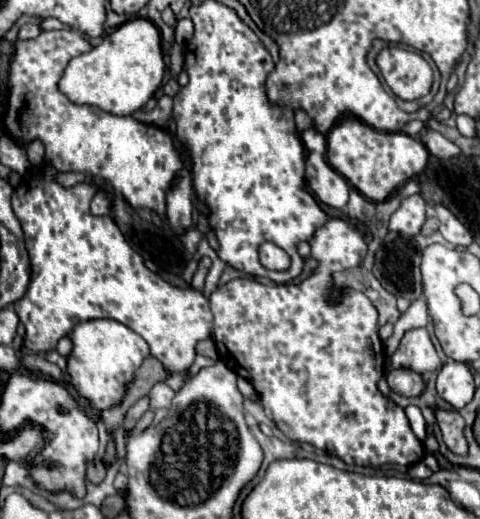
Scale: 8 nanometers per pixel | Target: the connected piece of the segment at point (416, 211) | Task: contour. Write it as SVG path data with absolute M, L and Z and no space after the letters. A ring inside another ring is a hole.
M413 194L401 198L401 206L395 210L395 214L389 220L389 230L415 236L419 234L423 222L425 222L425 200L421 194Z

